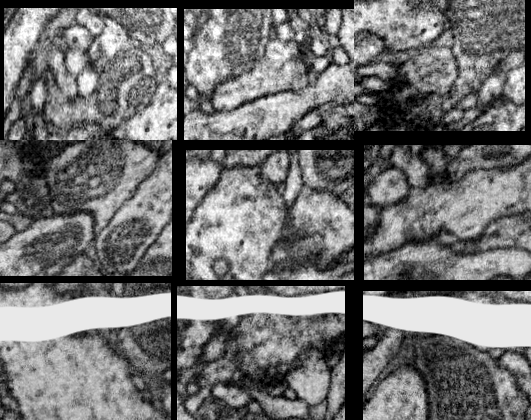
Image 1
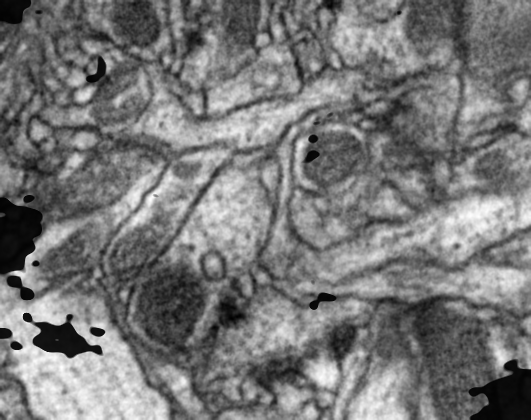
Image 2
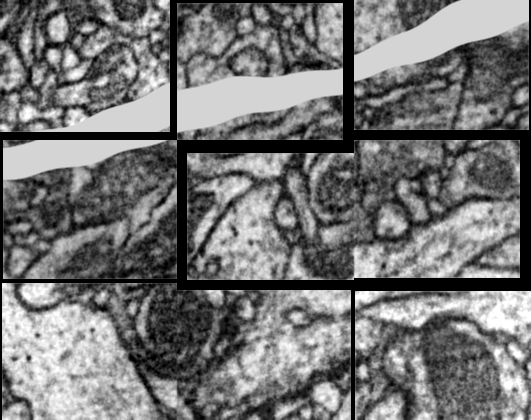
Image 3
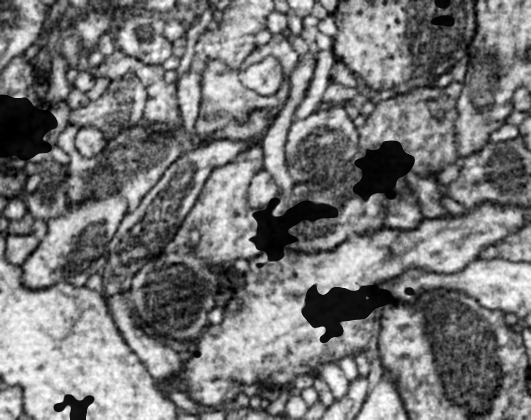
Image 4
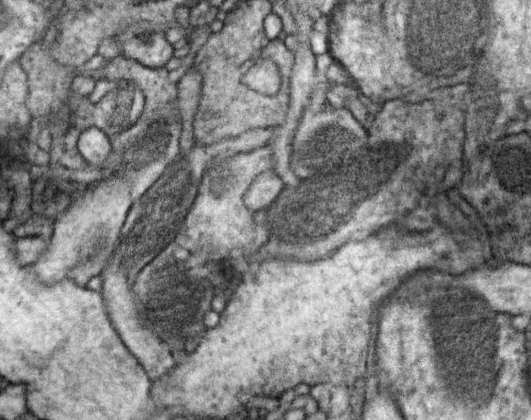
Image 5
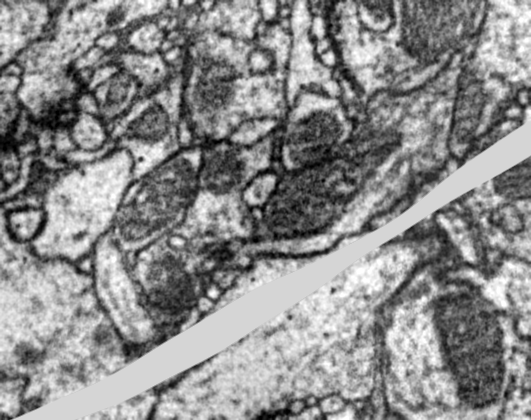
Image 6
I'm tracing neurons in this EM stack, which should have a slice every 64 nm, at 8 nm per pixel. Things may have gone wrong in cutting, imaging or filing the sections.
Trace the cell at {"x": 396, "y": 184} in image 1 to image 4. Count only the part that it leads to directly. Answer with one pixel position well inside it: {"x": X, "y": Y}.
{"x": 403, "y": 213}

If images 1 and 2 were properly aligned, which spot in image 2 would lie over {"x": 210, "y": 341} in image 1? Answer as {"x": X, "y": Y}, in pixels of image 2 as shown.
{"x": 219, "y": 325}

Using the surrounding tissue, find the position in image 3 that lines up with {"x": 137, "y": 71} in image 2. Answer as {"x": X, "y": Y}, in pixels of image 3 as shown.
{"x": 125, "y": 48}

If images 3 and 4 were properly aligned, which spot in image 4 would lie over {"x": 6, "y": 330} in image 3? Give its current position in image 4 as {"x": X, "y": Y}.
{"x": 0, "y": 316}

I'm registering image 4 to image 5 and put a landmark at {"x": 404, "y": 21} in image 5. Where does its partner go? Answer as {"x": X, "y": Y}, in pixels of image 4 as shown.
{"x": 405, "y": 18}

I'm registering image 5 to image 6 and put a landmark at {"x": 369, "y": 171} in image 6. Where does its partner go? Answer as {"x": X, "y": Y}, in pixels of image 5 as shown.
{"x": 382, "y": 178}

